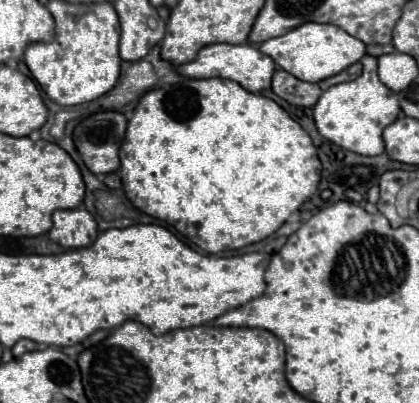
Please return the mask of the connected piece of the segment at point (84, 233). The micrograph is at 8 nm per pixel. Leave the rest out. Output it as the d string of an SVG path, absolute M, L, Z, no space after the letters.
M68 209L68 211L56 211L52 215L54 227L50 229L50 239L56 241L62 247L78 249L78 247L90 247L98 237L98 227L94 217L84 209Z

